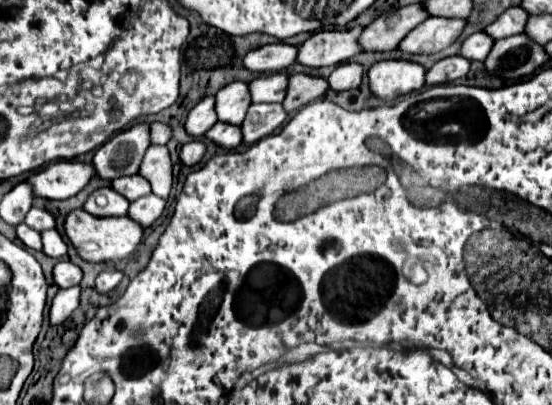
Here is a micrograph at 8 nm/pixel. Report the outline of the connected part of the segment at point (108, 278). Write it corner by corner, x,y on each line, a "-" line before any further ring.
109,268
109,270
101,272
95,278
95,290
101,292
101,294
107,294
107,292
111,292
121,282
121,278
123,278
123,272
117,272
117,270

